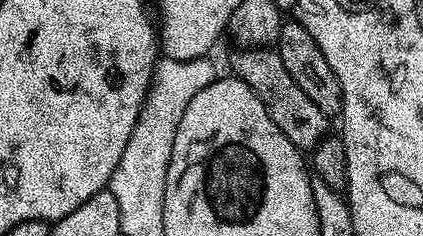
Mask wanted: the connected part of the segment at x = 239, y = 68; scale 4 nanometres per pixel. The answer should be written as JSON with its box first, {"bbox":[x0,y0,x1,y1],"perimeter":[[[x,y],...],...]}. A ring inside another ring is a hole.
{"bbox":[232,46,330,148],"perimeter":[[[269,46],[242,47],[235,52],[237,53],[233,56],[232,75],[238,76],[240,80],[247,82],[247,86],[251,86],[251,90],[255,90],[267,114],[271,114],[271,122],[275,122],[275,126],[279,126],[279,130],[287,134],[287,138],[296,148],[316,148],[330,131],[330,117],[325,116],[323,110],[319,110],[319,106],[315,106],[315,102],[307,98],[307,94],[303,94],[299,82],[295,82],[295,78],[291,78],[290,72],[287,71],[287,66],[283,66],[281,55]]]}

